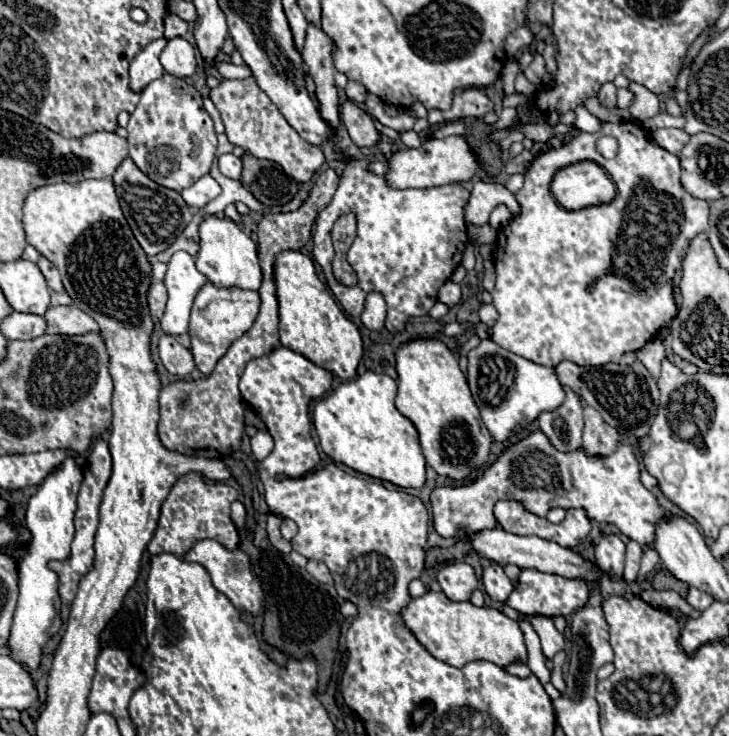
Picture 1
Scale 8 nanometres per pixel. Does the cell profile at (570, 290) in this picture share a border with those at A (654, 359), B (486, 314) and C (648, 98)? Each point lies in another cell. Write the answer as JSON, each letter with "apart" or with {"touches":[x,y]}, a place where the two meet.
{"A":{"touches":[645,343]},"B":{"touches":[497,314]},"C":{"touches":[637,120]}}

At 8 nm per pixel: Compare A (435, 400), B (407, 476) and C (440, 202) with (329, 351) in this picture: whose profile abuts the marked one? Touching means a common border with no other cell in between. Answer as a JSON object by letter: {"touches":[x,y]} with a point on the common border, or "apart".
{"A":"apart","B":{"touches":[352,378]},"C":{"touches":[337,301]}}

